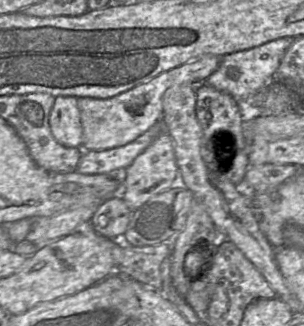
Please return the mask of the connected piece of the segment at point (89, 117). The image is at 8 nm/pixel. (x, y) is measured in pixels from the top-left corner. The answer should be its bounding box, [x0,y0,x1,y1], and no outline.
[76,55,221,151]

